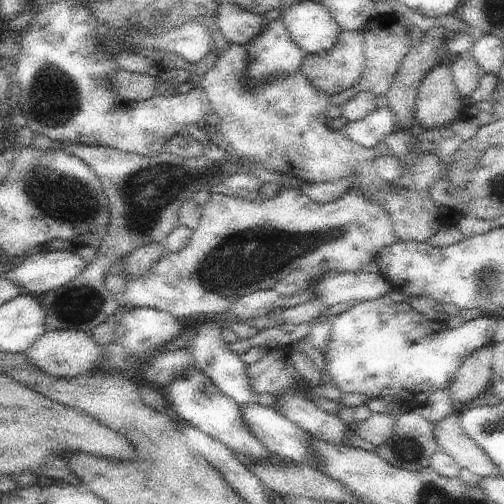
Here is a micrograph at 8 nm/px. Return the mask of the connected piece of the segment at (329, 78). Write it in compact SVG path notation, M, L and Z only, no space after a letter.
M361 30L342 31L332 50L319 52L318 54L307 53L301 66L302 74L312 84L315 84L316 88L324 90L328 96L341 93L360 80L366 62L364 50L364 33Z

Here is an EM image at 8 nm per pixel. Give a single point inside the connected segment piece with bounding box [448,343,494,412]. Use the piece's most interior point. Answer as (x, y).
(474, 376)

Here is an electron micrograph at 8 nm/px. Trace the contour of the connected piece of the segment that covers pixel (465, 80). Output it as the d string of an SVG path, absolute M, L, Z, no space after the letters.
M471 52L458 55L450 70L462 96L470 96L480 86L480 80L486 74Z

